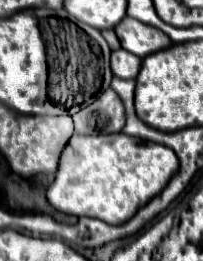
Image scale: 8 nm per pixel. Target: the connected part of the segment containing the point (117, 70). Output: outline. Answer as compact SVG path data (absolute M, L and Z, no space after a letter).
M116 50L112 52L112 74L118 78L136 78L140 72L140 58L126 52L126 50Z

